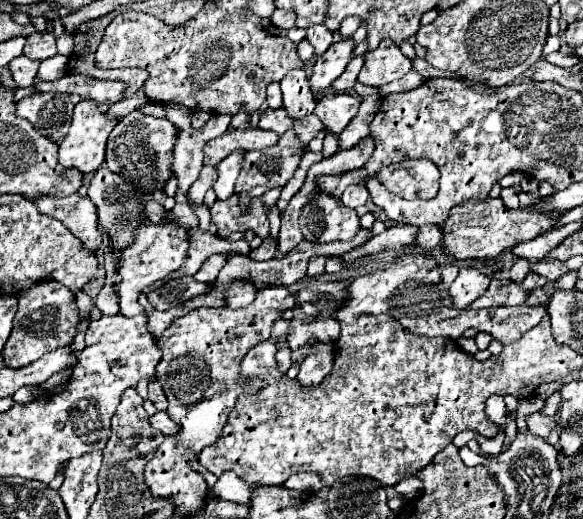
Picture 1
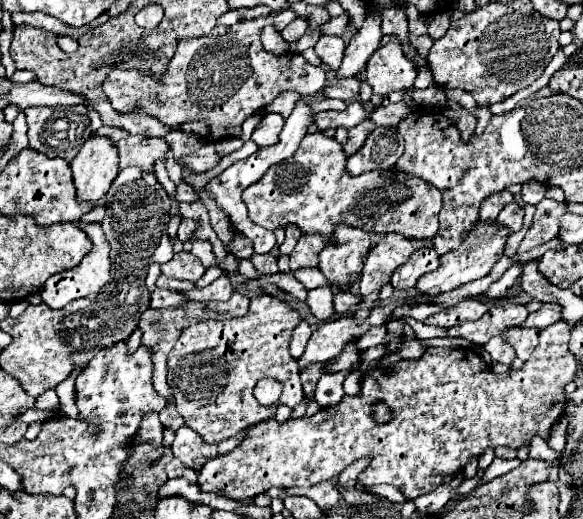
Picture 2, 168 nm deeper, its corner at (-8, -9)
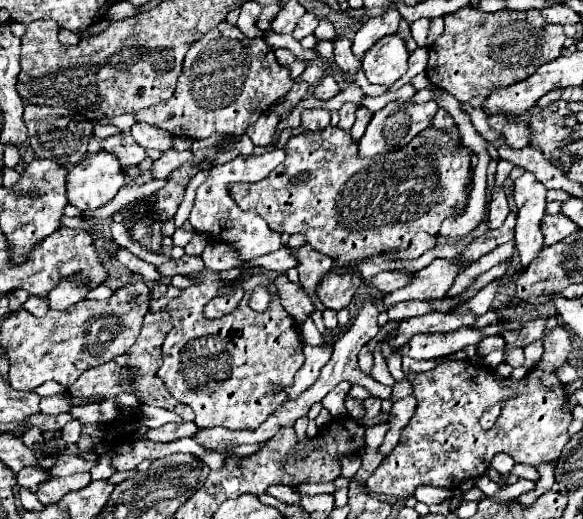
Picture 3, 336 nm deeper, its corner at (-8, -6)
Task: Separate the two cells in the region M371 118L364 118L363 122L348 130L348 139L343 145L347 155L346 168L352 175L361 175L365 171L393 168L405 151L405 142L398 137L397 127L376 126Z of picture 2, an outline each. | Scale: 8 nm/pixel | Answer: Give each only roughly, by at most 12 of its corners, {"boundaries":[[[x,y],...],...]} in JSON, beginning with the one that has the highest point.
{"boundaries":[[[364,118],[348,130],[343,145],[347,156],[354,155],[364,145],[376,124]],[[376,126],[347,156],[352,175],[393,168],[405,142],[397,127]]]}

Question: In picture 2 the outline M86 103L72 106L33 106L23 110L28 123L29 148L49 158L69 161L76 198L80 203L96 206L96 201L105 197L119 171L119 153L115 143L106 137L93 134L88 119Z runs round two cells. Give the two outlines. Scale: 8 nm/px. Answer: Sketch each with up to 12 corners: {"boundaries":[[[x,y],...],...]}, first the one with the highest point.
{"boundaries":[[[86,103],[23,110],[29,148],[72,161],[93,134]],[[92,134],[69,162],[76,198],[96,206],[119,171],[115,143]]]}

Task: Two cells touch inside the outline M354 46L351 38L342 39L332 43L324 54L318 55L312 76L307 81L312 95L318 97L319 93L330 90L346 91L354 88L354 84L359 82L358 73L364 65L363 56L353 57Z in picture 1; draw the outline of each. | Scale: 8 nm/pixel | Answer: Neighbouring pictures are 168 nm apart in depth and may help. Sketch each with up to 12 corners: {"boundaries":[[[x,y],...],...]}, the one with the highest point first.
{"boundaries":[[[351,38],[332,43],[307,81],[312,95],[332,90],[353,57]],[[354,56],[344,72],[331,85],[334,91],[346,91],[359,82],[363,56]]]}

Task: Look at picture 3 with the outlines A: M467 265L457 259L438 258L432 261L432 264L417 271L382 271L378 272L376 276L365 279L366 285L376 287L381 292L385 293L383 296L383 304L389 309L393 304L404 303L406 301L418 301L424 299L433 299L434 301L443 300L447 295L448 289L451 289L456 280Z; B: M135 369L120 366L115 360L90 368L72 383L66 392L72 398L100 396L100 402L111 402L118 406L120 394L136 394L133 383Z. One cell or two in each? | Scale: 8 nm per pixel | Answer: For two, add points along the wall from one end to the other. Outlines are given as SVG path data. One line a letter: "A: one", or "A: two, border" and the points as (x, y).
A: two, border (415, 271), (404, 287), (399, 287), (385, 294)
B: one

